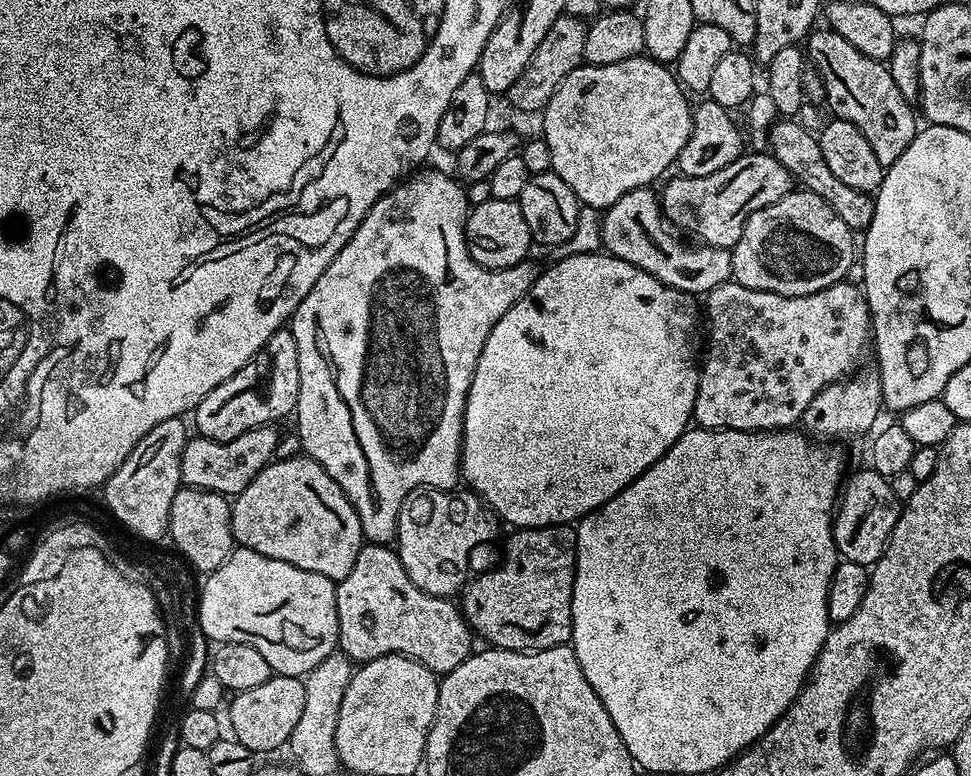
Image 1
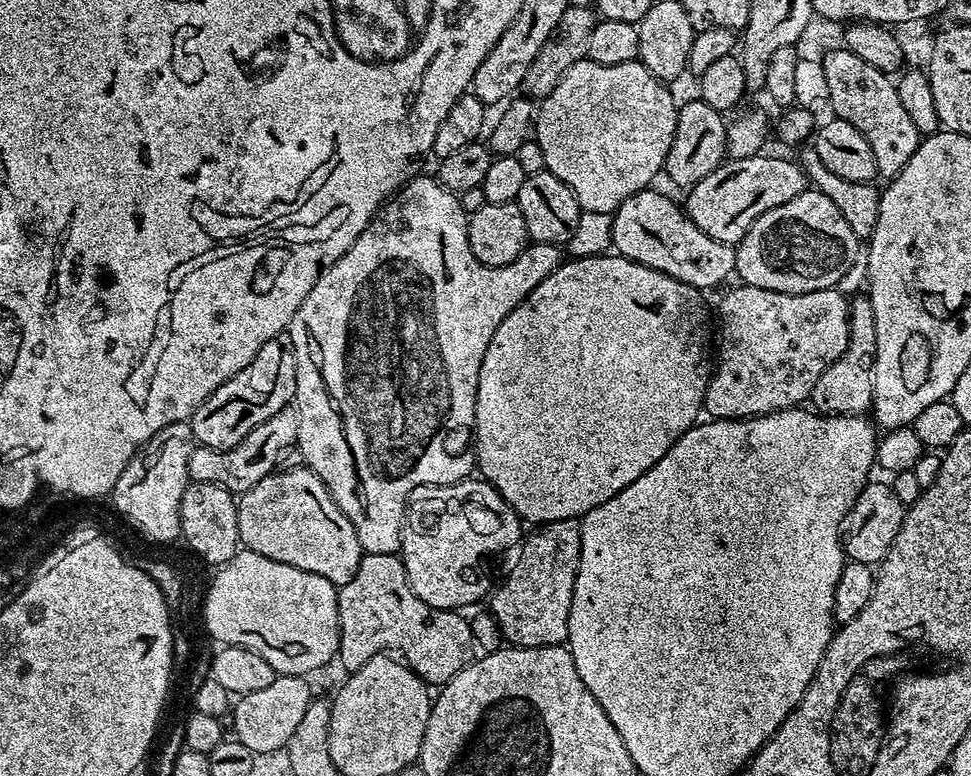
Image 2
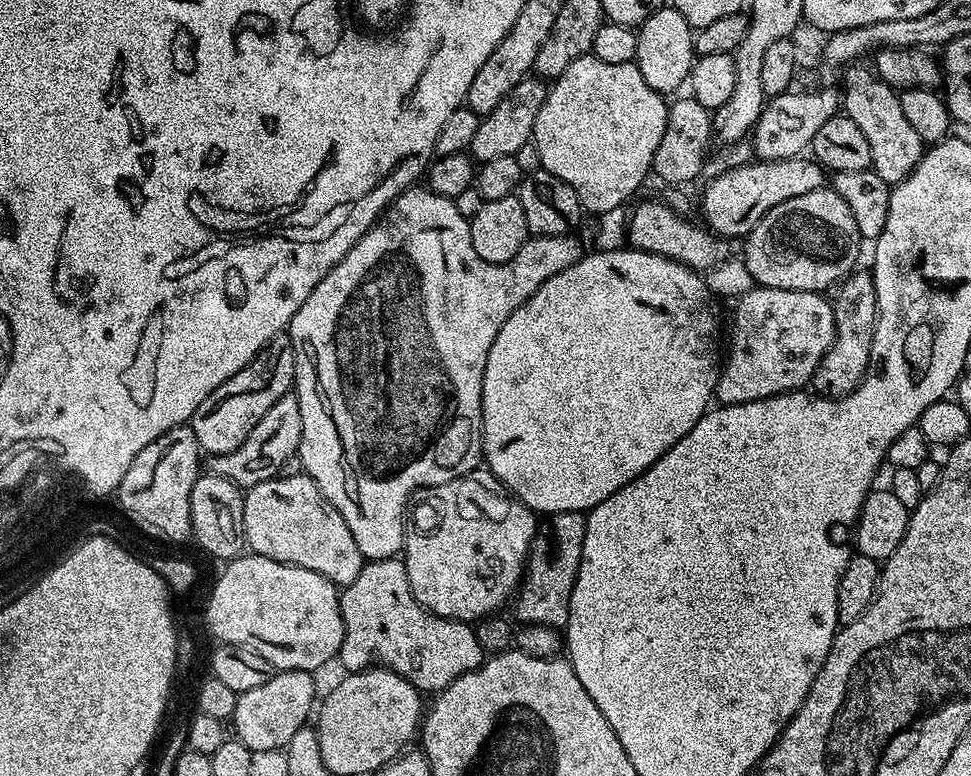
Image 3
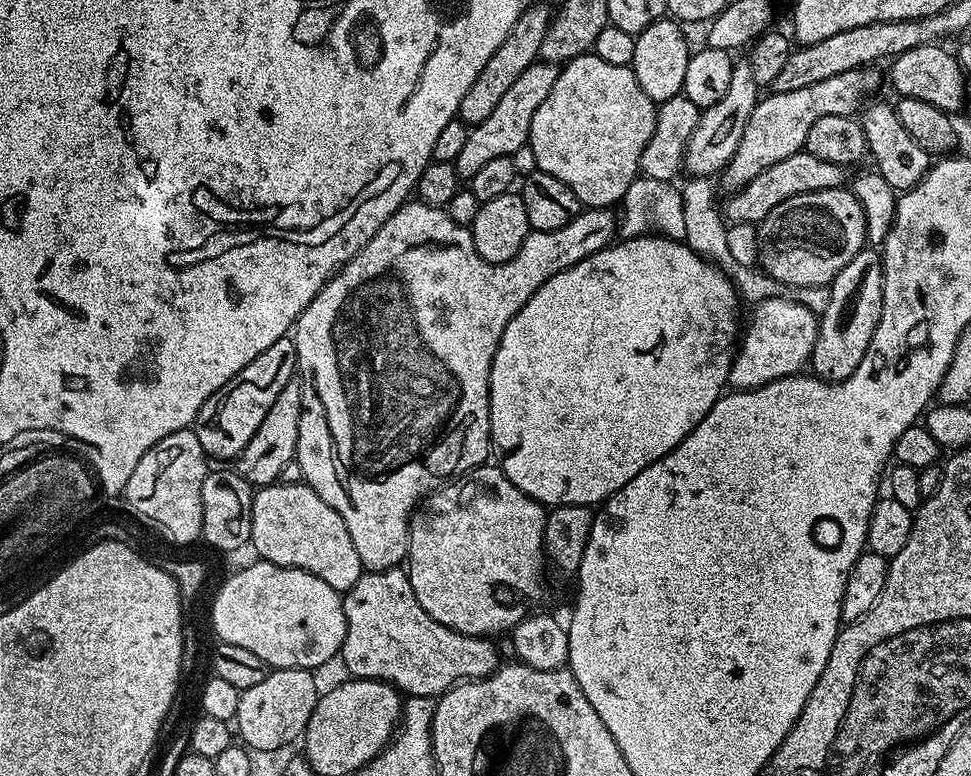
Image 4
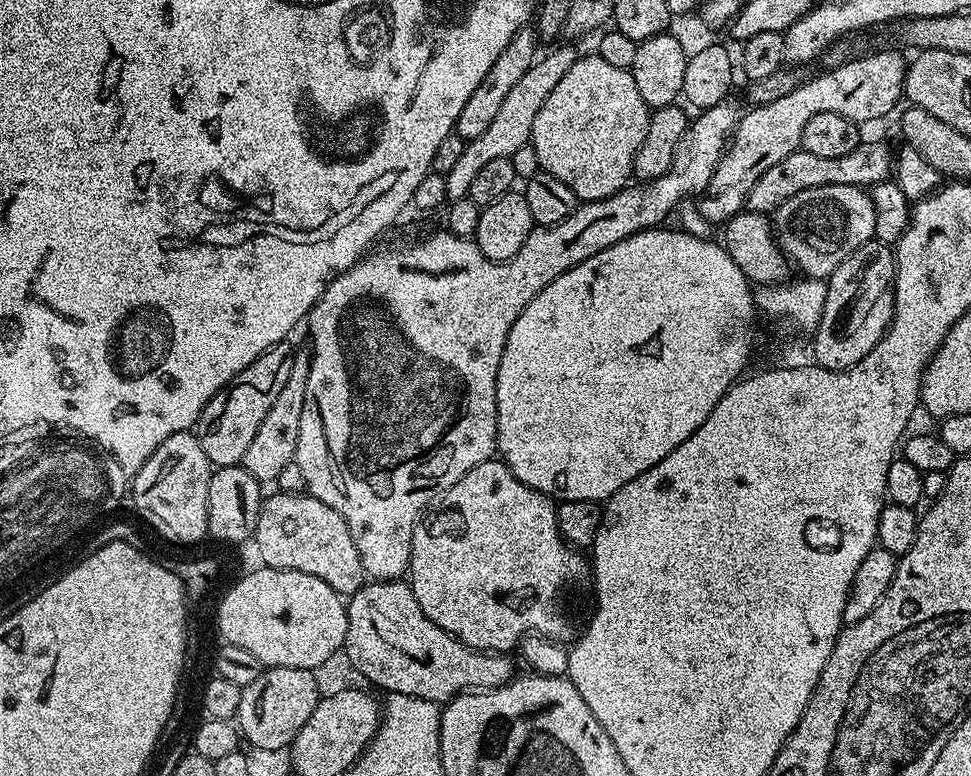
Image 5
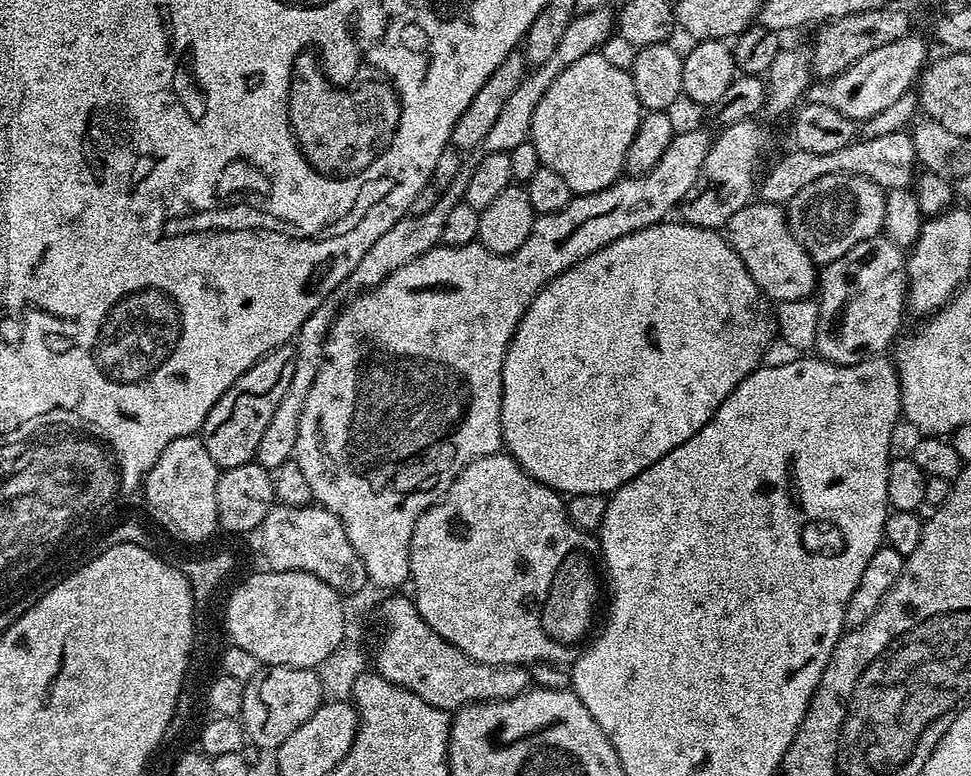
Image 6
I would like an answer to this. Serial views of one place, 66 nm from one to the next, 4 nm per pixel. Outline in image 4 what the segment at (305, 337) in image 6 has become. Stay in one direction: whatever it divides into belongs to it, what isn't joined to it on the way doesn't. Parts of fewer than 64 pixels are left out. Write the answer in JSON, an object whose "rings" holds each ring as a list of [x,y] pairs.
{"rings":[[[293,378],[289,384],[282,386],[282,394],[274,398],[274,406],[270,406],[270,414],[262,418],[262,426],[246,442],[246,446],[235,457],[234,470],[247,484],[263,486],[275,484],[280,479],[286,464],[296,458],[298,446],[298,422],[302,418],[302,390],[299,379]]]}

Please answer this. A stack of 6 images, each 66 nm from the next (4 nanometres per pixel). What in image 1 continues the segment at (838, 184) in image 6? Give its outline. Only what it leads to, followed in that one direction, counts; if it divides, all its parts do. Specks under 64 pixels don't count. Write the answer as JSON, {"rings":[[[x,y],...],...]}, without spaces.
{"rings":[[[793,190],[784,196],[778,202],[767,204],[764,209],[758,210],[749,216],[749,220],[742,230],[741,237],[738,238],[736,245],[732,246],[730,251],[732,253],[732,277],[735,283],[746,286],[750,290],[762,290],[763,292],[777,292],[783,296],[805,296],[806,294],[814,294],[823,288],[829,288],[832,284],[841,283],[845,279],[844,276],[852,268],[852,259],[857,259],[858,244],[854,241],[854,233],[852,229],[846,226],[846,222],[842,222],[842,218],[838,218],[838,214],[834,214],[834,210],[830,210],[830,206],[826,206],[826,202],[822,202],[822,198],[818,198],[818,194],[813,192],[806,192],[803,190]]]}

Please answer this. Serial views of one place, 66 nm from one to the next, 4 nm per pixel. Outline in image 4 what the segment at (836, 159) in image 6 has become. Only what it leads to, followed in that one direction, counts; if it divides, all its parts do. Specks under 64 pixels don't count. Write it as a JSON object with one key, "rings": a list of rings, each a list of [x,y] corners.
{"rings":[[[798,151],[790,154],[790,158],[782,158],[782,162],[774,162],[774,166],[766,166],[762,170],[764,176],[758,174],[757,178],[750,178],[746,186],[742,186],[736,192],[727,197],[728,201],[722,204],[722,215],[725,221],[730,222],[733,216],[736,219],[734,224],[755,224],[759,225],[761,220],[774,210],[774,206],[782,206],[786,198],[794,198],[794,194],[810,194],[814,190],[834,190],[835,188],[845,187],[850,180],[850,172],[845,165],[835,164],[834,162],[822,162],[822,158],[814,158],[814,154],[806,151]]]}

